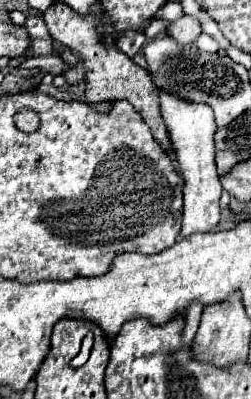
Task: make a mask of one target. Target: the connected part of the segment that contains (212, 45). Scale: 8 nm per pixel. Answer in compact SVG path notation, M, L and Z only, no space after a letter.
M199 35L199 39L195 41L195 45L199 47L199 51L203 51L203 53L215 53L215 51L219 51L219 43L211 37L211 35Z

